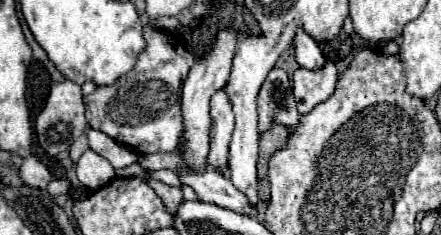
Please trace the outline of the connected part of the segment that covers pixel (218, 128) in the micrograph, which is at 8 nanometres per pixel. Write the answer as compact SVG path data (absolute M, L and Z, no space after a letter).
M220 88L214 92L212 102L210 102L210 114L212 114L212 150L208 154L208 162L216 170L226 168L228 160L228 144L232 138L234 130L234 112L232 112L232 102L226 94L226 88Z

